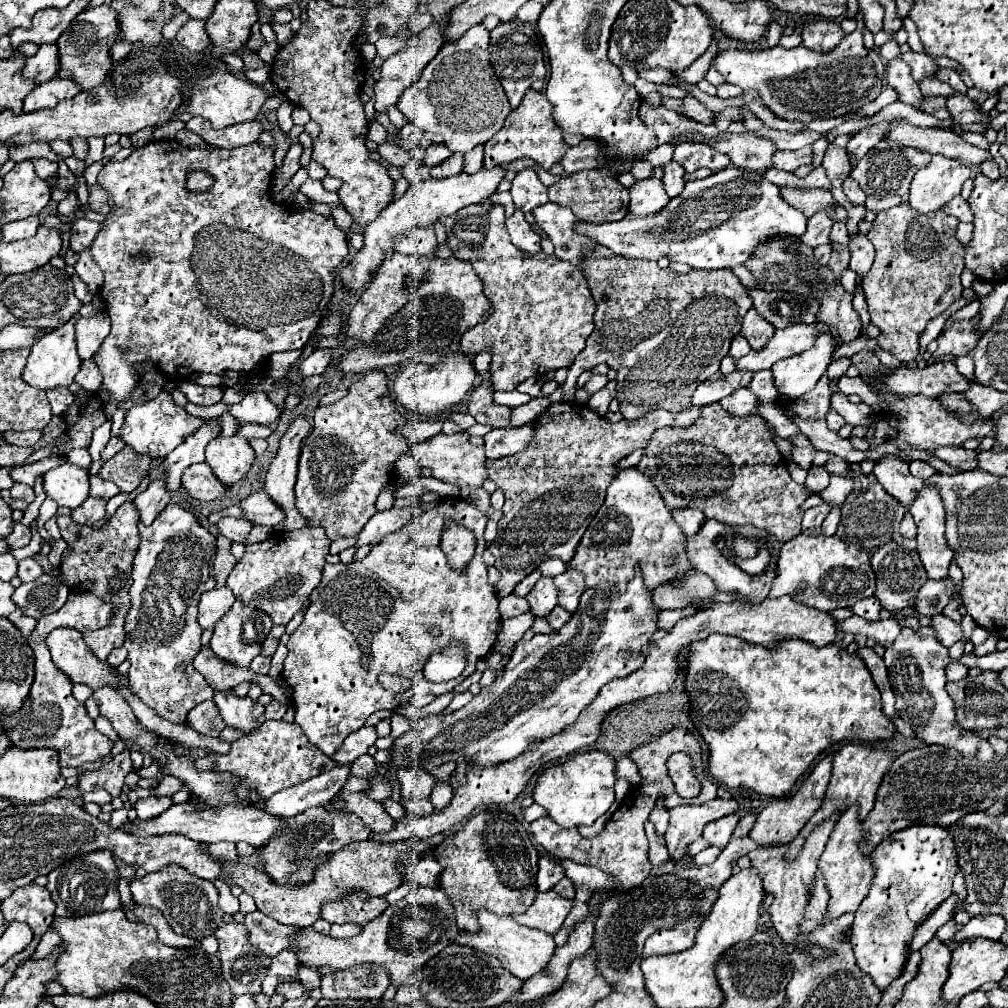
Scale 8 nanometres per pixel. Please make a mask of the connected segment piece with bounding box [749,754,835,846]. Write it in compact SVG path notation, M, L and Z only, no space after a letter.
M825 754L825 756L815 764L813 772L807 776L807 780L797 788L797 792L795 792L793 796L777 798L777 800L769 802L769 804L761 810L761 814L759 814L759 818L757 818L755 826L753 826L753 830L749 832L749 836L751 836L759 846L771 846L771 844L791 842L791 840L799 834L799 830L805 826L805 822L819 810L821 800L823 800L823 796L825 796L825 788L827 788L827 784L829 784L829 772L833 770L833 756L835 756L835 754Z

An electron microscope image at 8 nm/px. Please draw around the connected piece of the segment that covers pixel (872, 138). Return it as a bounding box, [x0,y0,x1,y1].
[847,122,889,162]

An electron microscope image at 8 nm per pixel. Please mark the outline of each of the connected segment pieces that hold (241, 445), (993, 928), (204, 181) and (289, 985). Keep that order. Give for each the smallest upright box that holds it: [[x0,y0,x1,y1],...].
[[205,436,255,486],[955,914,1005,940],[185,170,215,192],[275,978,307,998]]

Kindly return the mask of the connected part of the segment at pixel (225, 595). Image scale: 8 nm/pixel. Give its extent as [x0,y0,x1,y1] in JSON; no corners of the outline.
[199,586,235,630]

